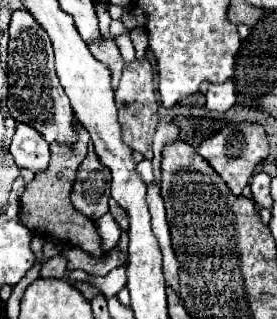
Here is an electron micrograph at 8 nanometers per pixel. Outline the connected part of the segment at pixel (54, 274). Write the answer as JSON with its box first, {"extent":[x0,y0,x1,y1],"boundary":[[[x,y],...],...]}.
{"extent":[41,256,67,278],"boundary":[[[55,256],[42,265],[41,274],[45,274],[45,278],[63,278],[66,265],[67,261],[63,256]]]}

